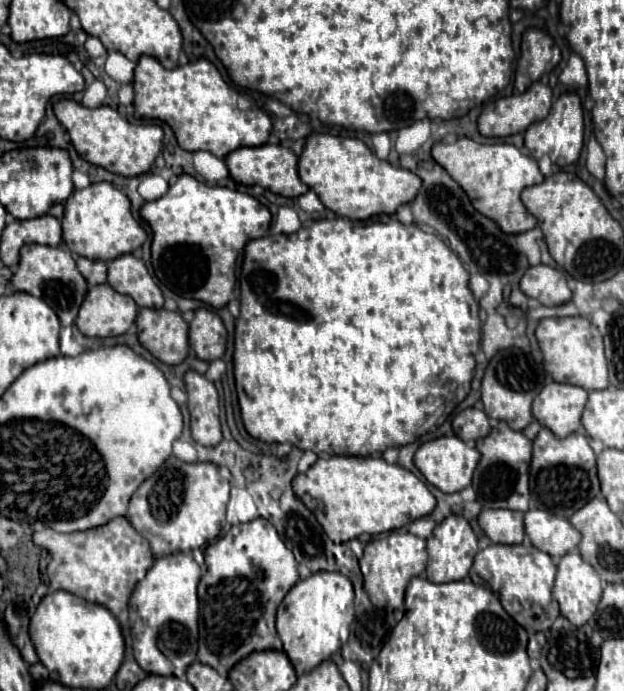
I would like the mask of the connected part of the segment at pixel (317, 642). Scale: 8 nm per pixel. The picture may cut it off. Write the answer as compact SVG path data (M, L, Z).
M320 571L298 581L278 607L276 629L284 651L290 657L298 675L304 675L330 659L348 639L354 611L354 589L348 577L340 573Z

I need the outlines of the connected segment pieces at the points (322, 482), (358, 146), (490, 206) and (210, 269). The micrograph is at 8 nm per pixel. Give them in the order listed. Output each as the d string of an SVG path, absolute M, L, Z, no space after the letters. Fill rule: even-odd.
M378 455L320 457L306 473L298 473L294 477L292 489L294 489L296 497L316 515L318 523L324 527L326 535L334 543L350 541L350 539L354 539L362 533L376 535L376 533L406 527L414 519L418 519L422 515L428 515L436 505L434 495L428 491L428 487L414 473L410 473L408 469L404 469L400 465L390 465Z
M326 133L306 137L304 151L298 159L298 175L320 197L324 207L358 221L382 213L392 215L400 205L412 201L420 189L420 179L414 173L378 159L360 139Z
M460 137L454 143L436 143L432 147L432 157L464 189L476 211L496 221L496 225L504 233L524 233L536 227L536 217L530 215L520 201L520 193L524 187L544 181L538 171L538 163L532 157L520 153L510 143L482 145L468 137Z
M180 175L168 193L156 201L148 201L140 209L140 217L152 227L152 267L154 275L162 285L172 289L180 297L198 299L214 309L222 309L228 301L234 299L236 283L236 263L242 255L244 243L250 239L264 237L270 227L270 211L256 201L254 197L241 191L232 191L226 187L208 187L206 183L194 179L192 175Z

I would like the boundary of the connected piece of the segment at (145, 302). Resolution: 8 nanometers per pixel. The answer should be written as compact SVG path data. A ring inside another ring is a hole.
M120 255L108 263L108 285L128 295L138 307L162 307L164 297L150 277L142 259L134 255Z

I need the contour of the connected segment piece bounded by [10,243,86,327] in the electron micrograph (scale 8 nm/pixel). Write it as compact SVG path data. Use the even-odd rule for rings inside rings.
M38 243L24 245L20 249L20 263L16 273L10 279L10 285L12 285L12 291L24 291L24 293L36 295L38 299L44 299L44 303L48 303L56 311L64 327L74 323L86 295L86 281L76 269L74 257L66 249L38 245Z

